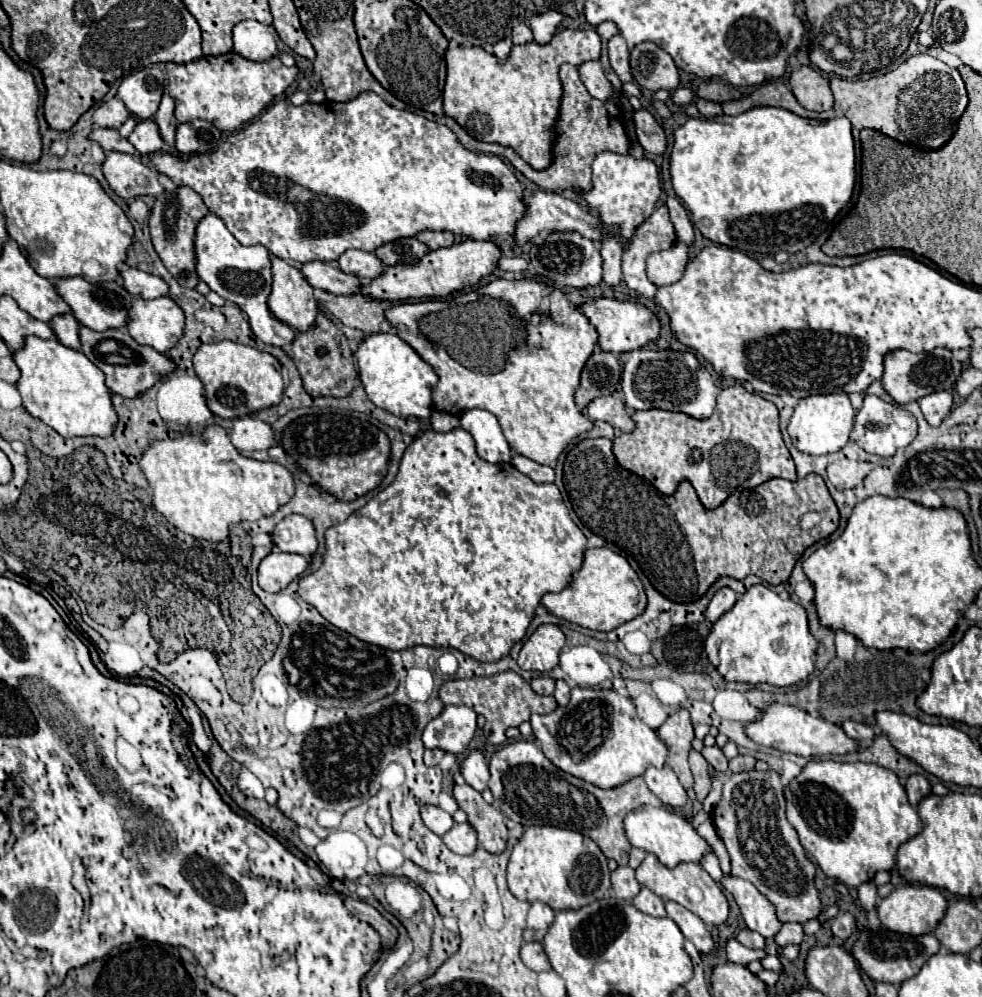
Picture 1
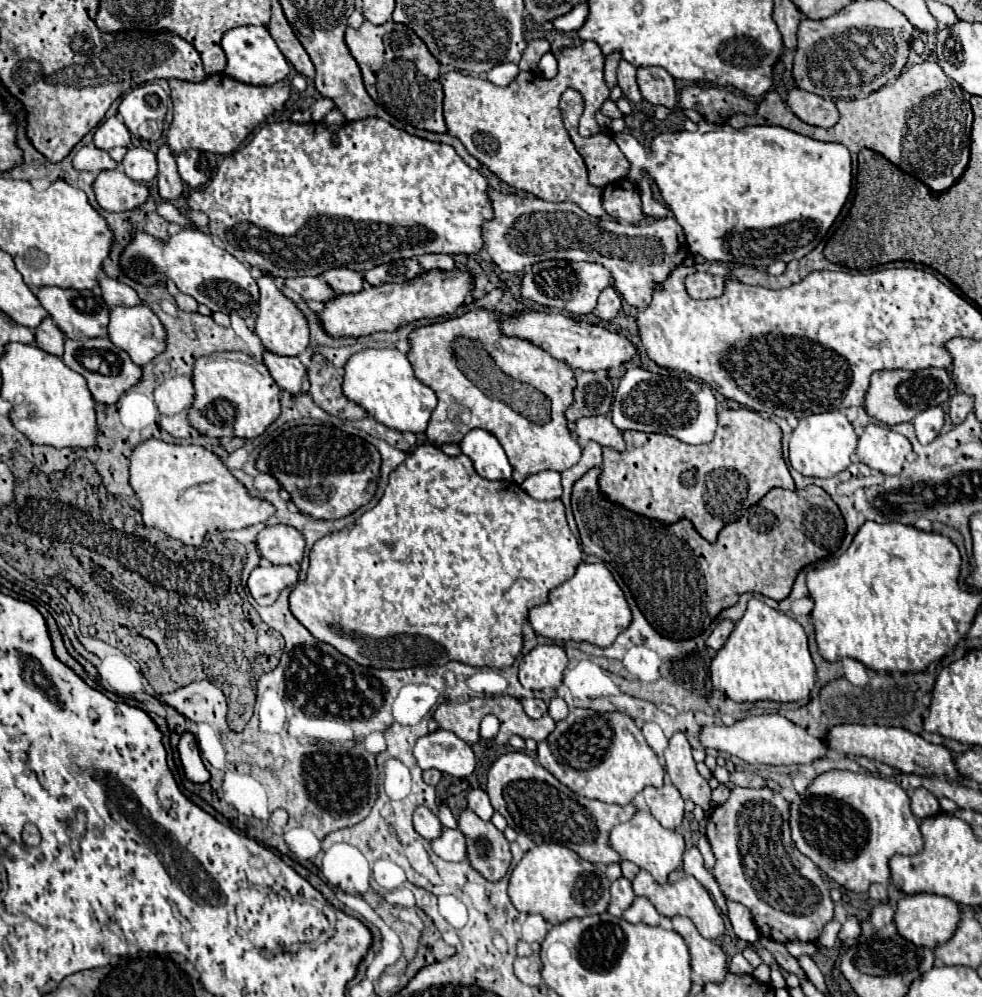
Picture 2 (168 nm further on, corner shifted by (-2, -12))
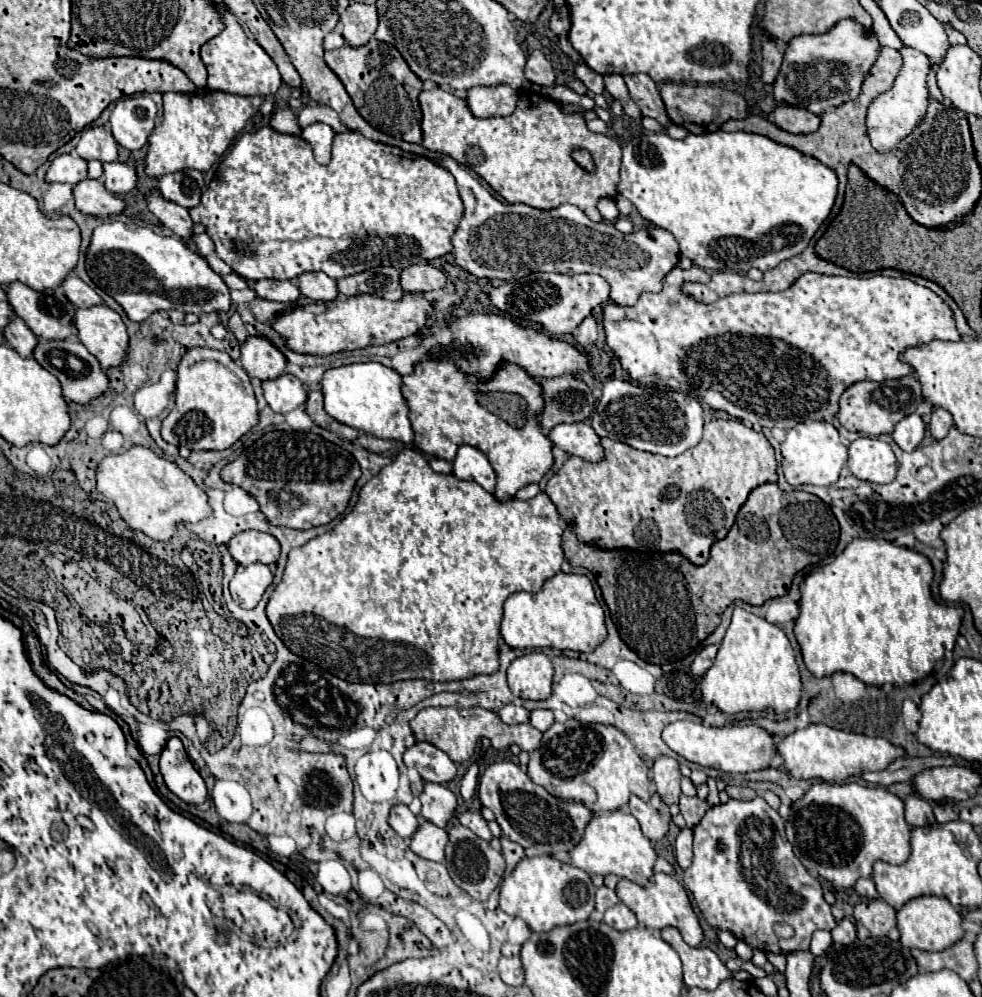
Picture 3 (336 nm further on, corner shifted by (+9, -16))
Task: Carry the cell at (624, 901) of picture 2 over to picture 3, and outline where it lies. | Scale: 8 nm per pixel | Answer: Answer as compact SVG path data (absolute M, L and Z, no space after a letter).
M606 886L598 888L598 892L596 892L596 910L598 910L598 912L606 912L606 910L608 910L610 906L614 906L614 904L618 904L616 892L610 890L610 888L606 888Z

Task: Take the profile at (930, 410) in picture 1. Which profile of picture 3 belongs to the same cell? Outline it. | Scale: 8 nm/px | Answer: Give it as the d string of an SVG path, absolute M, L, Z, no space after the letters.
M910 414L906 418L902 418L894 432L892 432L892 438L894 442L904 450L904 452L912 452L924 438L926 434L926 424L922 422L920 414Z

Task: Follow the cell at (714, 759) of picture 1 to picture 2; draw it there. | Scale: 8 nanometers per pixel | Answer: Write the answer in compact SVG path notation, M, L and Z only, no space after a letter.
M719 784L719 786L717 786L713 792L711 792L711 802L709 802L711 810L713 810L713 808L717 808L719 804L723 804L723 802L727 800L727 796L729 796L729 790L727 790L727 786Z

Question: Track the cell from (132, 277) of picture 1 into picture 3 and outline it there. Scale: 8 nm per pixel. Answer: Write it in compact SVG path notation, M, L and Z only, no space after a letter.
M70 272L68 278L62 282L62 288L68 296L68 300L72 304L76 304L78 308L90 308L96 304L102 304L104 300L96 294L96 290L92 290L84 280L78 278L76 272Z

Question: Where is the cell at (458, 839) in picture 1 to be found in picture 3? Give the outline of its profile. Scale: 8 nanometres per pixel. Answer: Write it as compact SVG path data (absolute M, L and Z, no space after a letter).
M424 822L410 840L412 852L416 852L420 858L434 862L444 862L446 844L448 844L448 832L434 826L432 822Z

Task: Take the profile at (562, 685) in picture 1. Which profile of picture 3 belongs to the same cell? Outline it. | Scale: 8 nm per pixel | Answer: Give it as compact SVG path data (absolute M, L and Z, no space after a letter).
M532 710L530 712L530 724L534 728L538 728L540 732L548 730L554 724L554 714L552 710Z

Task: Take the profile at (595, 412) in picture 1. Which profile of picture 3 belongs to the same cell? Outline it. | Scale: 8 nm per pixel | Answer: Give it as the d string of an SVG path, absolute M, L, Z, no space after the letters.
M588 422L558 424L556 428L550 430L548 438L554 442L554 446L562 448L572 456L580 456L588 462L600 462L604 458L600 436Z

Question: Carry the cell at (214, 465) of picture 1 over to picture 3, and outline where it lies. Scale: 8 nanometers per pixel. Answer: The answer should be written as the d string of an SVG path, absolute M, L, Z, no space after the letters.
M132 446L122 454L106 456L96 474L98 490L108 496L124 522L132 530L140 530L152 540L170 540L176 534L176 524L196 524L212 516L208 494L204 486L198 486L176 462L156 456L150 448Z

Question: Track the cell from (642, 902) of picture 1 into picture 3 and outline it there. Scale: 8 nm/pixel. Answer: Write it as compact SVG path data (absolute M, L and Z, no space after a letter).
M618 902L616 906L612 906L612 908L606 910L604 922L608 926L612 926L614 930L630 930L630 928L638 926L636 914L626 904L622 904L622 902Z

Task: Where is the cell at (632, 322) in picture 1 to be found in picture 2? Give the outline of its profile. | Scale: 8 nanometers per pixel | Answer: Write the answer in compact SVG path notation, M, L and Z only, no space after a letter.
M523 312L517 316L507 316L507 318L501 318L499 328L503 336L513 336L513 338L533 342L535 346L549 352L555 360L565 362L575 370L597 372L597 370L619 368L619 364L635 356L635 348L625 336L615 334L603 326L597 326L585 320L577 320L561 312L549 312L549 314L547 312Z

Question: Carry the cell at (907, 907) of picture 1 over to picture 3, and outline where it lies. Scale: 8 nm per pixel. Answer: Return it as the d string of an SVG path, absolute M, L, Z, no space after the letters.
M938 896L912 898L896 912L900 942L906 948L918 948L918 950L944 950L952 946L956 940L964 938L964 930L960 922L962 922L960 912L946 898L938 898Z

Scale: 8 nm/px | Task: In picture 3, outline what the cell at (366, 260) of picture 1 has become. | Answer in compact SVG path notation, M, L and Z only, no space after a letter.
M308 272L308 274L302 274L296 282L298 282L298 288L300 288L302 296L306 296L306 298L330 302L330 300L334 300L338 296L336 280L332 280L324 272Z

